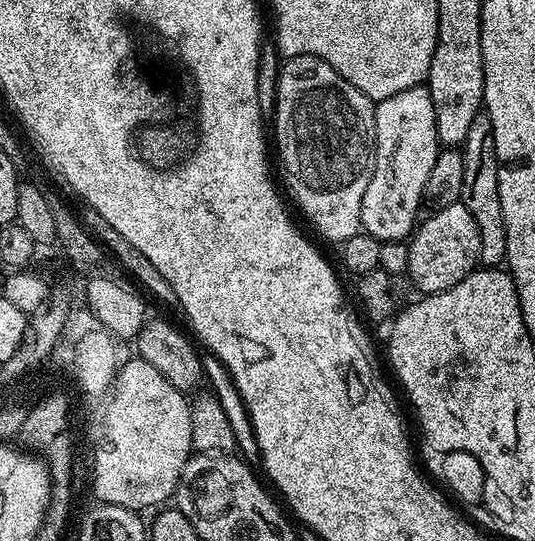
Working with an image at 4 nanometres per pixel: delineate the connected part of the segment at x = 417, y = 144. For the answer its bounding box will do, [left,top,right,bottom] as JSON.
[361,85,440,243]

